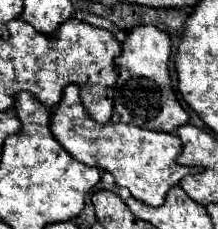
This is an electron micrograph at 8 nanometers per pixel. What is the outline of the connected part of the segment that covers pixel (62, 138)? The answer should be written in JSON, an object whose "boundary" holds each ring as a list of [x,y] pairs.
{"boundary":[[[68,85],[62,91],[60,103],[52,109],[52,135],[56,141],[80,163],[100,167],[114,175],[118,187],[126,187],[134,199],[158,207],[164,203],[164,197],[170,187],[178,185],[182,177],[202,171],[202,167],[184,167],[176,163],[176,157],[182,153],[182,143],[172,133],[158,133],[142,129],[136,125],[100,125],[84,111],[80,101],[80,89]]]}

